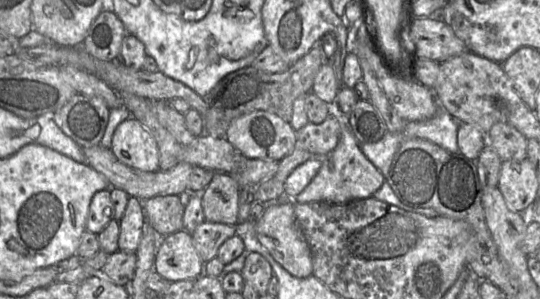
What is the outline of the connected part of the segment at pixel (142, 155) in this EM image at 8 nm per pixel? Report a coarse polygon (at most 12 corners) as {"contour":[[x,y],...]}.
{"contour":[[130,116],[114,131],[111,150],[123,164],[160,169],[152,134]]}

